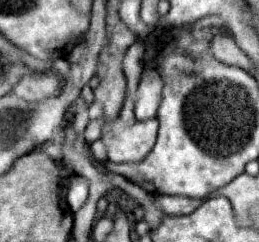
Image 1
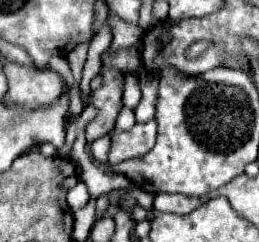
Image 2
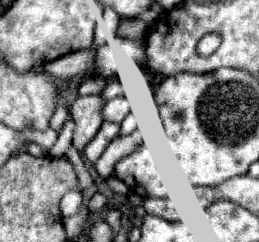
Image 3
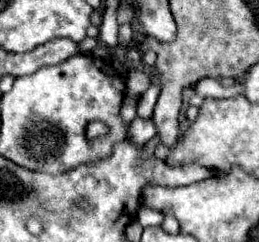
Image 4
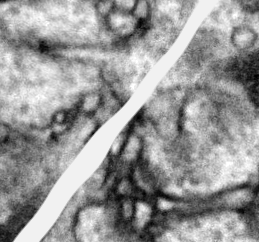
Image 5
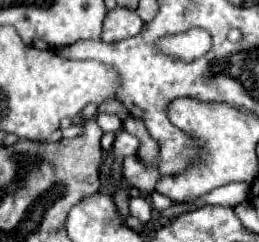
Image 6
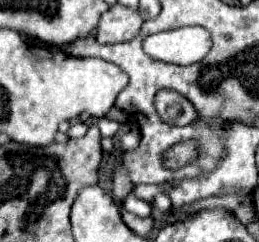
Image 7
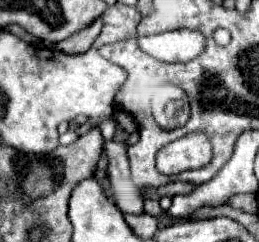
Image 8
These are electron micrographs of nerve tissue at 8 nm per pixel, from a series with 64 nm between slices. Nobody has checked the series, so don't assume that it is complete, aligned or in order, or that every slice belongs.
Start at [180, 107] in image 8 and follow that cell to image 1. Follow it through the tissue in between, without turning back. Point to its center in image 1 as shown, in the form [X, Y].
[205, 139]

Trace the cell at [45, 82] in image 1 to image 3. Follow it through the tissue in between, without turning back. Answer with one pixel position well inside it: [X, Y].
[16, 101]

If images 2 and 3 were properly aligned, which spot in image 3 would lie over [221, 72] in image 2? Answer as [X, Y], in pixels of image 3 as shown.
[233, 66]

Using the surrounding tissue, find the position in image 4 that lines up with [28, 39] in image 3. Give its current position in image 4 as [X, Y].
[232, 194]

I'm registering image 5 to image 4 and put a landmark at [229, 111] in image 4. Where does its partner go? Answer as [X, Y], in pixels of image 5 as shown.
[21, 111]

